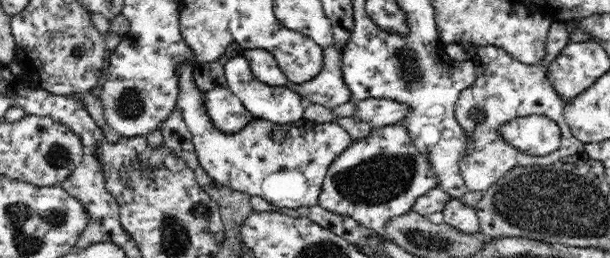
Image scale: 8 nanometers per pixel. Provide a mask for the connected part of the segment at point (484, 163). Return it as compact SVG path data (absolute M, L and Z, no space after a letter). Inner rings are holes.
M551 21L545 46L544 58L538 64L522 64L512 58L504 49L498 46L478 47L476 56L472 58L476 65L474 84L460 92L455 104L455 115L460 127L468 135L468 146L460 160L460 174L468 187L468 191L484 193L494 182L516 166L548 166L560 159L581 153L585 143L573 137L572 131L565 119L564 107L566 101L556 96L552 81L548 79L548 66L564 46L570 43L570 28L568 22ZM472 108L478 108L484 113L484 121L476 122L472 117ZM530 115L546 116L556 122L561 128L561 144L548 156L532 156L524 154L512 144L508 144L501 136L501 126L518 117Z

